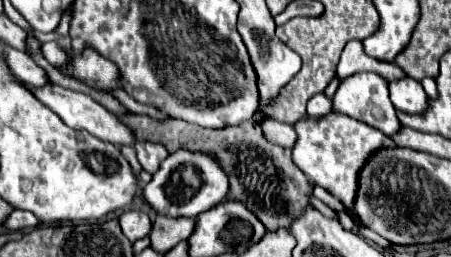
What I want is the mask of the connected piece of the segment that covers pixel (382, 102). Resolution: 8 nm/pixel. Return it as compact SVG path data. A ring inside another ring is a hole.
M356 73L356 75L344 79L332 97L332 111L348 115L348 117L356 117L358 121L364 121L364 123L380 129L388 137L396 135L398 129L402 129L402 125L396 117L396 111L388 99L388 85L376 73Z

